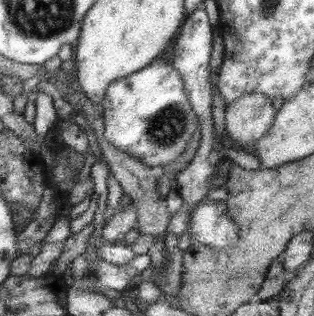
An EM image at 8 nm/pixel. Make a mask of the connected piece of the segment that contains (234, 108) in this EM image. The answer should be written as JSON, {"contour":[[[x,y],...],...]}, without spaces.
{"contour":[[[246,93],[225,107],[226,138],[237,147],[252,145],[269,131],[274,121],[274,107],[265,95]]]}

